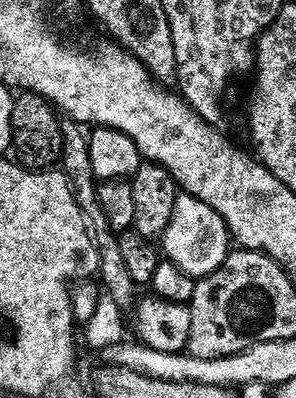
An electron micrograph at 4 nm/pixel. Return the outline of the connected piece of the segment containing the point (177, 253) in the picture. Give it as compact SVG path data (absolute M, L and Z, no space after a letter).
M181 193L174 205L174 217L170 217L170 229L166 229L162 240L163 258L199 281L224 264L229 250L230 236L226 221L222 221L222 217L218 217L206 201L198 201L198 197Z

